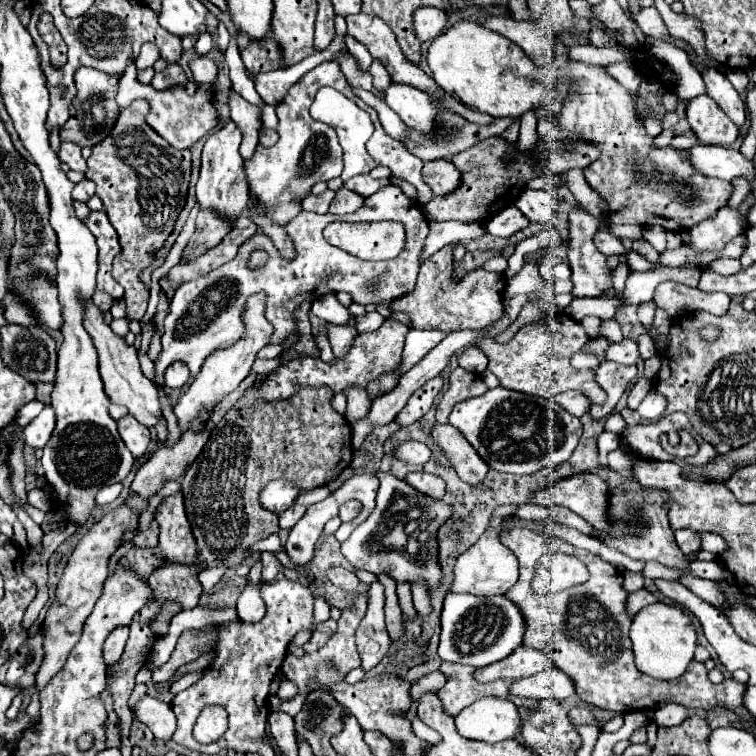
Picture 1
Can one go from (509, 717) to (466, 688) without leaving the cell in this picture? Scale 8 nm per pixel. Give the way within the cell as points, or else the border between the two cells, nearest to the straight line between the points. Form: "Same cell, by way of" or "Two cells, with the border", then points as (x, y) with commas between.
Two cells, with the border (454, 719), (465, 708), (468, 708), (471, 704), (473, 704), (473, 702), (476, 702), (481, 698), (507, 698)

